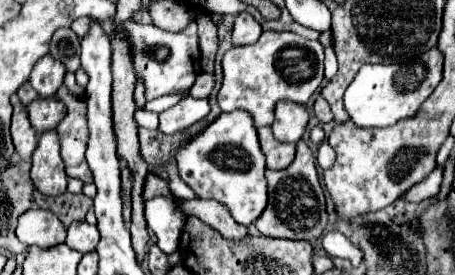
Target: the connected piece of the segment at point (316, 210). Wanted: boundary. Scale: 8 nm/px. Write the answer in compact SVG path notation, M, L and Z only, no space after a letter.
M300 140L296 144L296 158L288 168L266 170L266 180L268 180L268 206L262 218L254 222L258 232L270 238L308 240L308 242L320 238L328 224L328 214L326 214L326 202L316 174L316 158L312 150L306 146L306 142Z

